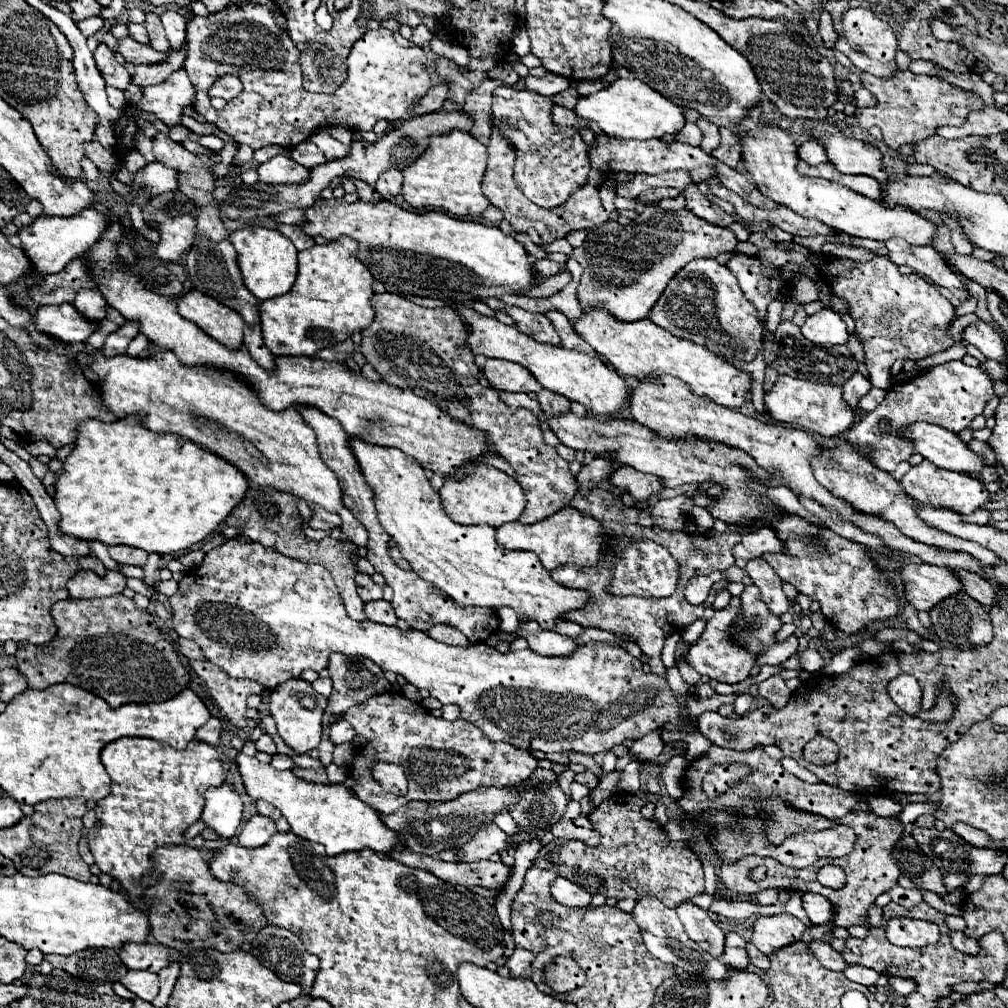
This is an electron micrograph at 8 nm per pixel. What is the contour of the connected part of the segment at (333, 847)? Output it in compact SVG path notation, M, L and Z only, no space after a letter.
M236 754L238 772L242 776L246 794L252 800L266 800L274 808L282 812L282 816L288 820L290 830L310 842L324 844L328 856L336 856L342 852L362 850L370 848L374 852L390 852L396 846L400 848L396 840L396 832L388 830L378 812L374 812L370 806L366 806L362 800L358 800L352 792L344 788L344 784L326 784L316 786L310 782L302 782L298 776L292 774L292 770L274 770L270 764L262 764L256 758L250 758L246 754Z

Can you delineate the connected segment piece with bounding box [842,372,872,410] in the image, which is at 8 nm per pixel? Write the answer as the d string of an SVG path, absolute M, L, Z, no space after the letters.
M856 372L856 374L842 386L842 398L844 398L844 402L846 402L852 410L856 410L860 398L868 394L870 386L872 386L872 384L870 384L860 372Z

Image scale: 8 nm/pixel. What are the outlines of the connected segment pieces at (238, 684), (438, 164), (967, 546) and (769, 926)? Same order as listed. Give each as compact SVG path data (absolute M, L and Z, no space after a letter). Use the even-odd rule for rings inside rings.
M194 660L190 662L190 666L206 682L214 702L224 712L224 716L236 728L246 728L246 698L250 694L264 694L268 690L254 680L234 680L222 668L214 666L208 660L204 662Z
M452 130L446 136L434 136L430 138L426 152L402 172L402 196L412 208L438 208L454 216L478 216L490 206L480 186L486 160L486 146L474 140L468 132Z
M840 444L836 448L822 448L818 456L810 458L810 466L812 466L816 480L830 494L848 502L854 510L858 510L862 514L878 516L878 518L892 522L908 538L922 542L922 544L928 544L928 546L942 548L942 550L966 552L966 554L974 556L974 560L980 562L980 566L1000 566L1002 564L1002 560L994 552L986 550L984 546L978 546L976 542L970 542L970 540L954 538L954 536L926 524L924 520L920 520L918 518L918 504L902 490L900 482L892 474L886 474L884 470L876 470L876 466L866 458L866 454L854 450L850 444Z
M776 914L776 916L762 916L754 924L752 944L766 956L778 952L782 946L790 946L800 940L806 932L806 926L790 916L790 914Z

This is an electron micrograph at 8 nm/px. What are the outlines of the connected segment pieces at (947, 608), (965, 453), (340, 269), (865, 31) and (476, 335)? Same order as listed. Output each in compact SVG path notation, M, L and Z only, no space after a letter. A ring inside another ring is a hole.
M954 594L930 610L932 628L942 642L950 642L952 646L984 646L992 640L992 622L984 606L980 606L968 594Z
M914 422L914 426L906 426L900 436L912 440L914 450L938 468L954 472L980 472L986 466L982 458L960 442L958 434L942 430L940 426Z
M338 238L334 242L328 242L324 246L312 246L308 250L298 252L298 278L288 294L282 294L278 298L268 298L260 302L260 326L262 326L262 338L266 348L274 356L314 356L322 348L332 348L342 340L348 340L352 332L360 332L370 326L374 320L374 310L370 306L370 298L374 294L372 290L372 276L362 262L356 258L358 244L352 242L352 238Z
M850 8L844 14L844 36L838 36L836 50L848 56L856 68L860 68L862 72L874 74L878 78L892 78L898 70L896 60L894 60L898 42L892 28L886 22L874 18L874 14L866 8ZM856 48L862 48L862 52L858 52Z
M454 306L456 314L462 318L464 324L468 324L470 332L466 338L468 348L474 354L484 354L486 358L500 358L500 360L510 360L520 366L524 366L544 388L554 390L568 400L576 400L586 406L586 410L598 418L604 416L614 416L620 406L624 404L628 390L624 380L618 376L618 372L610 370L606 364L602 364L598 358L592 358L582 352L566 350L562 346L550 346L536 342L534 338L522 334L516 326L506 326L498 322L496 318L482 316L474 312L470 306Z

